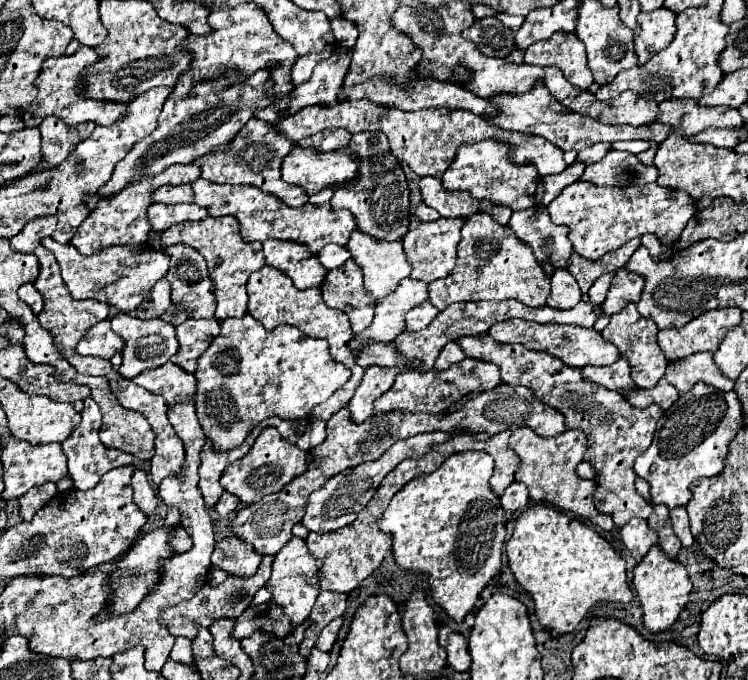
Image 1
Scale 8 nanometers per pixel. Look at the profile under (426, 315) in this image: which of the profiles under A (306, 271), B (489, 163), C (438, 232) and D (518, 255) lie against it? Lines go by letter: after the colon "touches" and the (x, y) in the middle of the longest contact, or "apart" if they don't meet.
A: apart
B: apart
C: apart
D: touches (433, 305)

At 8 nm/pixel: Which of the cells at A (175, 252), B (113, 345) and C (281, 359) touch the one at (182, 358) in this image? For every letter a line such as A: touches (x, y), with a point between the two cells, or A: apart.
A: touches (201, 318)
B: apart
C: touches (208, 346)

